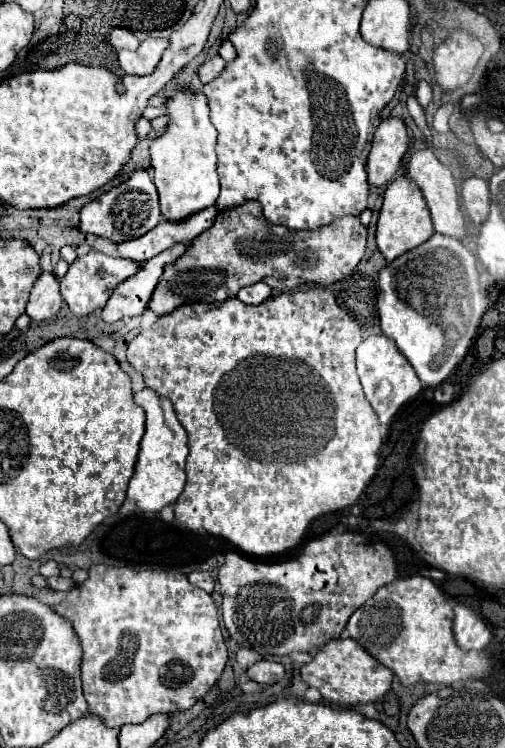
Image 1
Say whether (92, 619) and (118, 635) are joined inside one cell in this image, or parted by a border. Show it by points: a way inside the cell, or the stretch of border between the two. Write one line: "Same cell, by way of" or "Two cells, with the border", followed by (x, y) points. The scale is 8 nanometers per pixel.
Same cell, by way of (96, 611)

